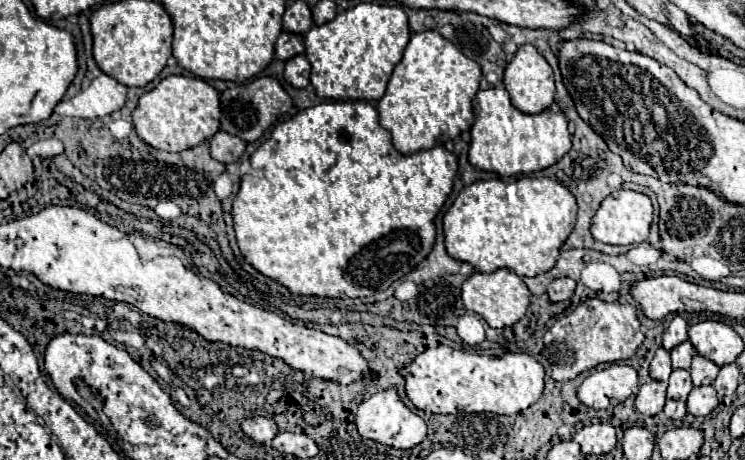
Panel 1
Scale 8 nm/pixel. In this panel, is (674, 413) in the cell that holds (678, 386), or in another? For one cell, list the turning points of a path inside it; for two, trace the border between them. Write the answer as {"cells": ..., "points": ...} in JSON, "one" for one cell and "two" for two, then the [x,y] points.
{"cells":"two","points":[[667,399],[687,401]]}

